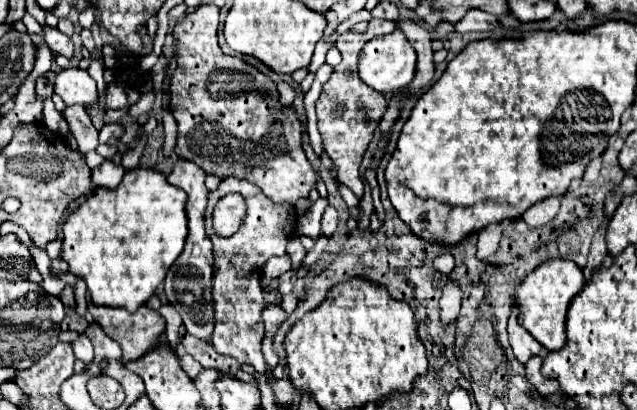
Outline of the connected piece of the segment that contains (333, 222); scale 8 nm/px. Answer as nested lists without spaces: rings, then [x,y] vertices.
[[[326,208],[324,216],[322,216],[322,234],[326,236],[332,236],[338,228],[338,210],[336,208]]]

